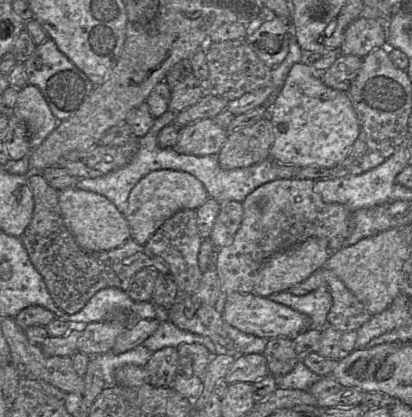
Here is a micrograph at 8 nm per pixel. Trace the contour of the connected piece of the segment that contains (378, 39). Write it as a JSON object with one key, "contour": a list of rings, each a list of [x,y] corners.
{"contour":[[[361,16],[346,29],[340,47],[342,55],[364,58],[372,51],[385,48],[386,24],[381,20]]]}

